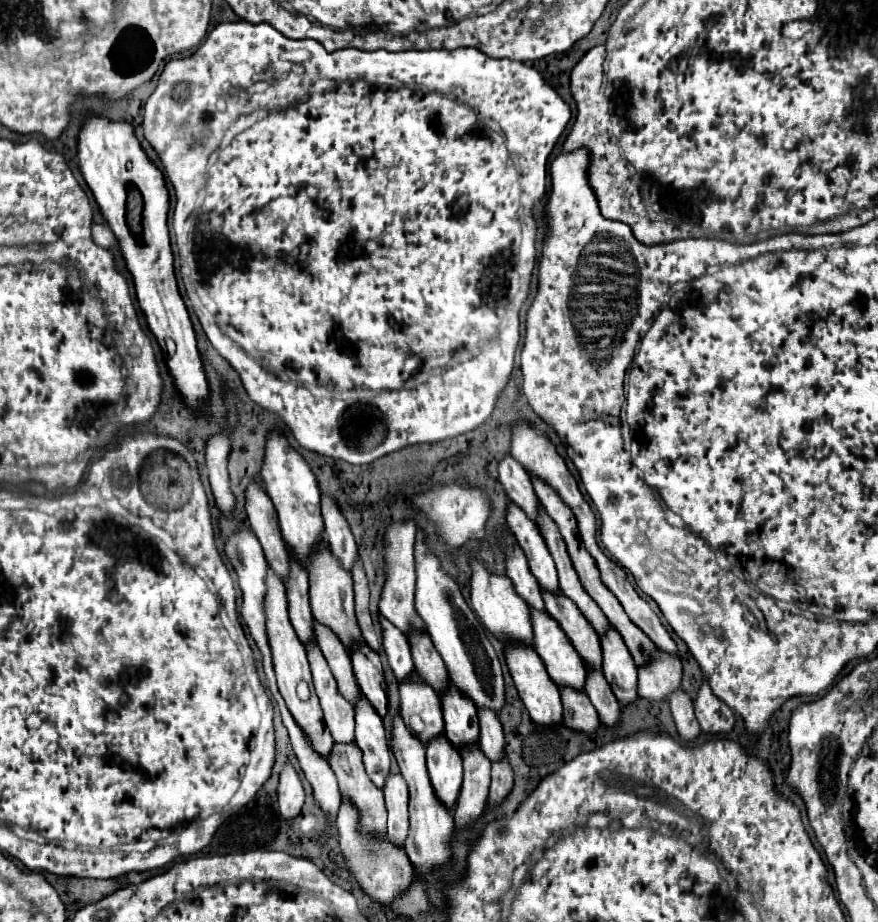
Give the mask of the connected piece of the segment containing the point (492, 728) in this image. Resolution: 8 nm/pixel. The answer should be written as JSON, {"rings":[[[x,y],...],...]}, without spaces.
{"rings":[[[478,710],[478,718],[480,718],[480,750],[486,754],[486,758],[490,758],[490,762],[498,762],[498,758],[506,756],[502,724],[492,710]]]}

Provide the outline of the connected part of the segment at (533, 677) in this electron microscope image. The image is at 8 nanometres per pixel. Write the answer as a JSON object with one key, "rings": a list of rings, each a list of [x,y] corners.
{"rings":[[[508,646],[506,648],[506,662],[510,668],[510,674],[514,678],[516,690],[530,714],[530,720],[538,726],[558,726],[562,722],[562,702],[560,702],[560,690],[550,680],[544,662],[540,656],[532,650],[532,646]]]}

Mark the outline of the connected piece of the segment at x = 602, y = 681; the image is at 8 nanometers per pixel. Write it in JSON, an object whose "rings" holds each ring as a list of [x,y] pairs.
{"rings":[[[590,670],[588,676],[586,676],[586,688],[584,692],[588,694],[590,702],[594,704],[598,716],[600,716],[600,722],[606,726],[606,728],[614,728],[618,726],[618,718],[620,718],[620,704],[618,700],[614,698],[606,678],[598,672],[598,670]]]}

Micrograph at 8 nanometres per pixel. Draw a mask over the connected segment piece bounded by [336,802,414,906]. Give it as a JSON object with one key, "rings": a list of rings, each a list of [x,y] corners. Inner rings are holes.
{"rings":[[[342,802],[340,812],[338,812],[338,834],[340,834],[340,850],[342,856],[346,858],[346,870],[350,870],[350,876],[358,882],[358,886],[362,888],[362,892],[366,892],[366,896],[370,896],[374,902],[382,904],[382,906],[390,906],[394,902],[394,898],[402,896],[406,888],[410,888],[412,882],[412,866],[410,860],[404,852],[404,848],[400,850],[400,846],[390,844],[388,840],[376,840],[374,836],[366,836],[360,834],[358,828],[358,810],[354,810],[354,806]]]}

